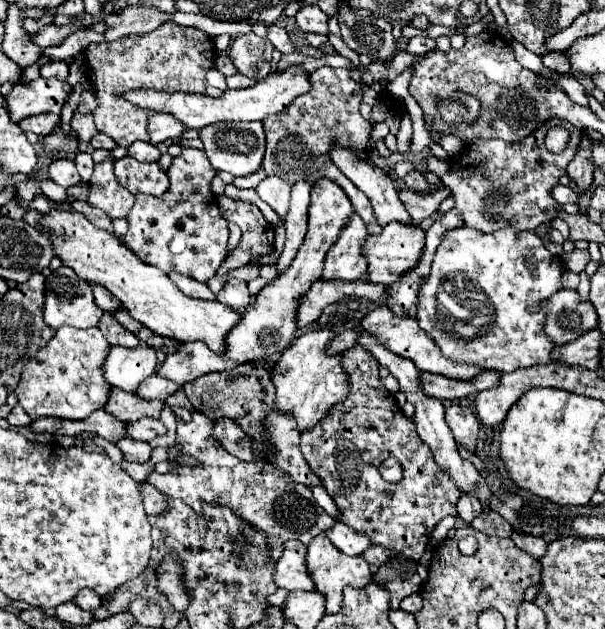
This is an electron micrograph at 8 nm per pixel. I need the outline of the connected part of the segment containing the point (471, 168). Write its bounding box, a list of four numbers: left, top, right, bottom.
[386,119,580,317]

